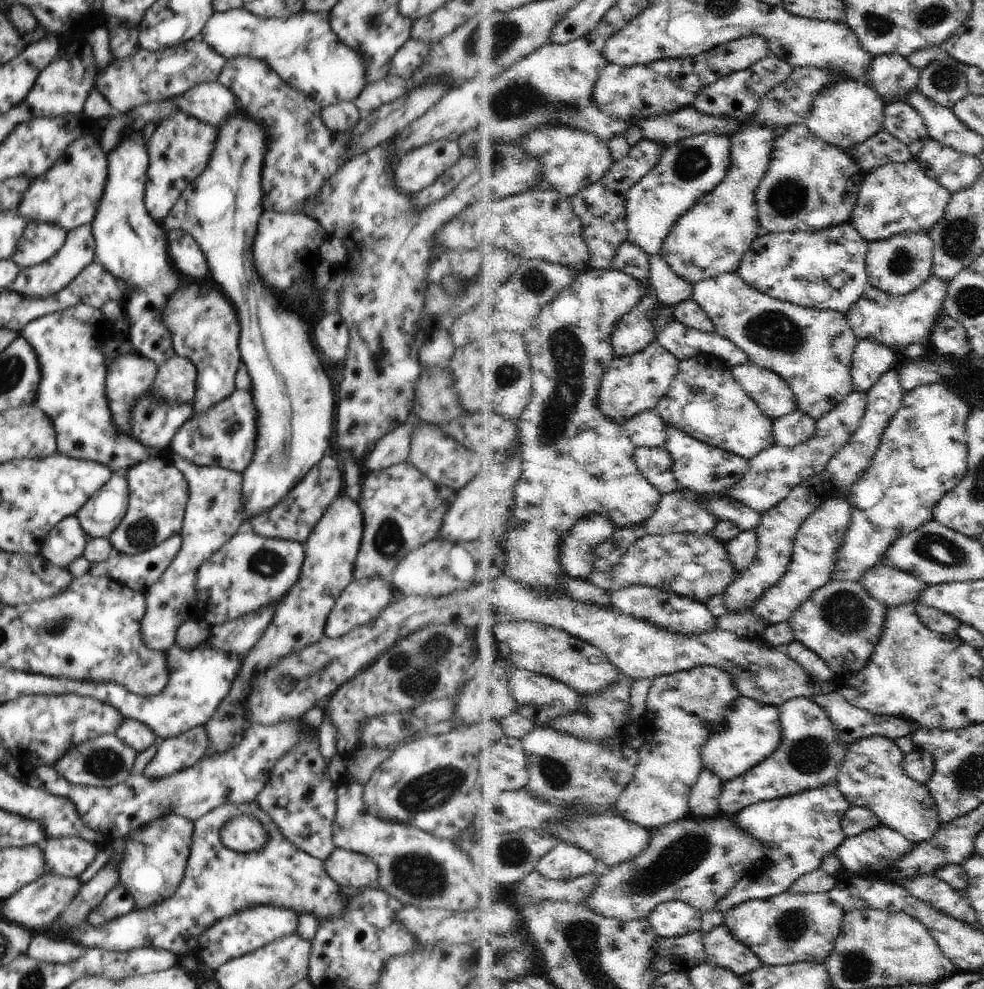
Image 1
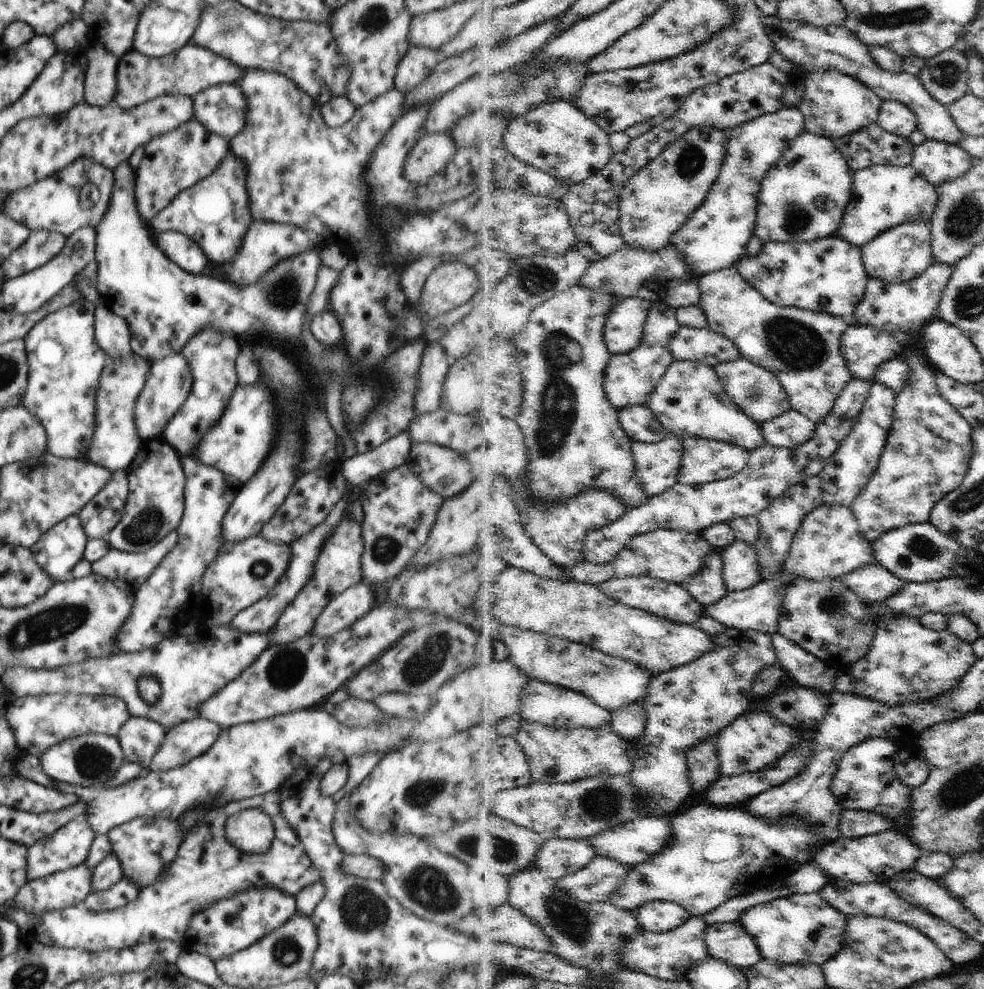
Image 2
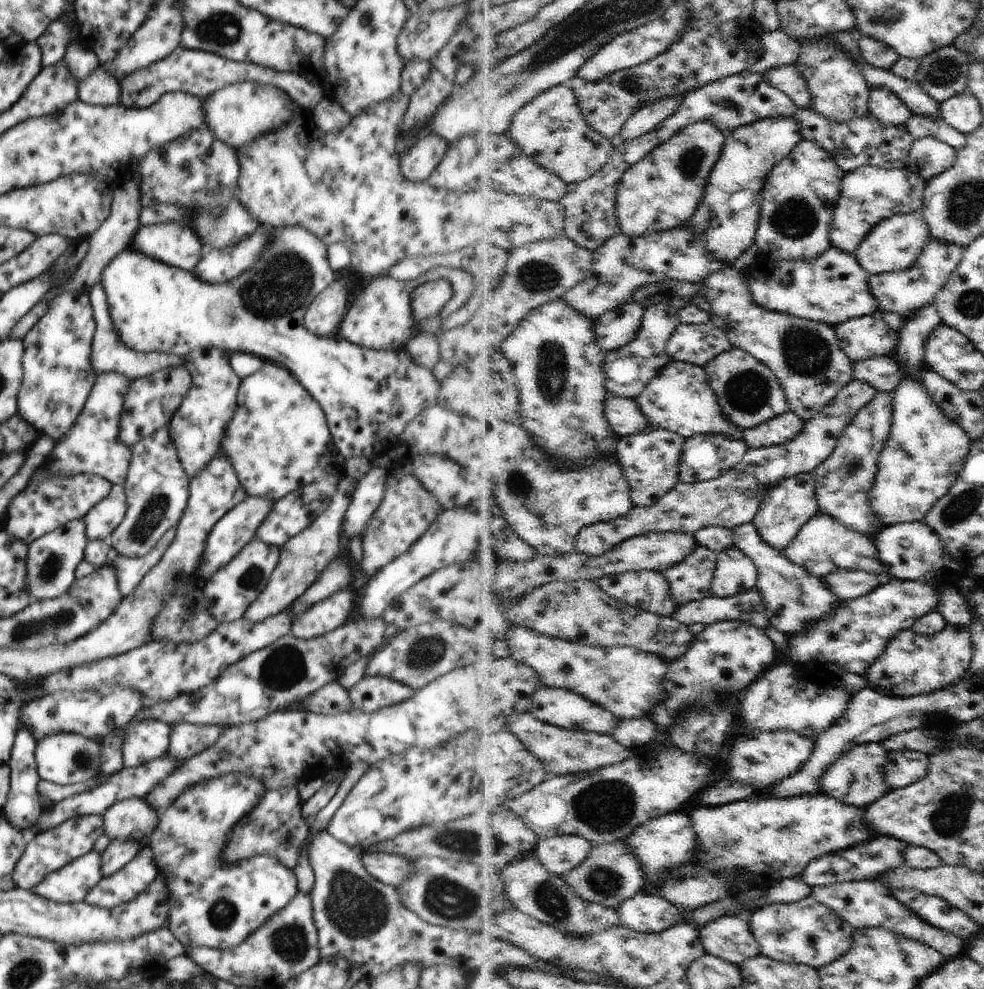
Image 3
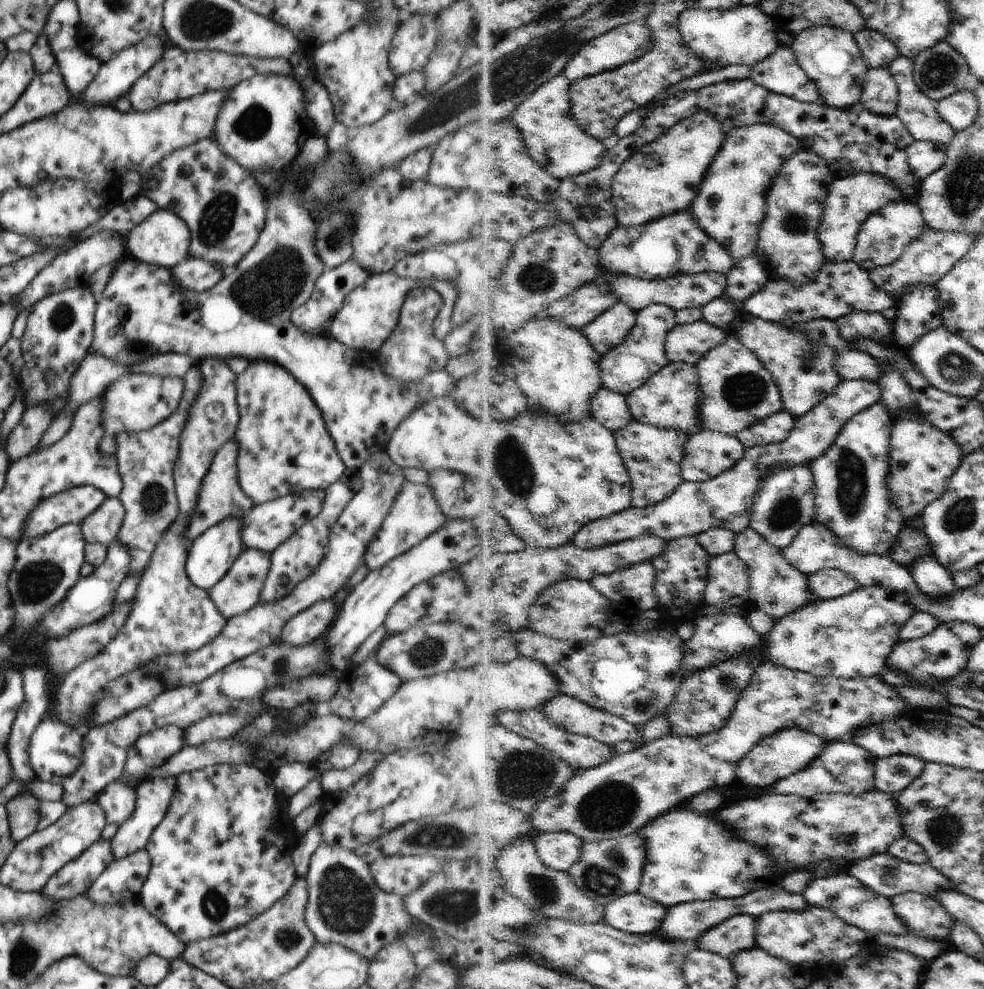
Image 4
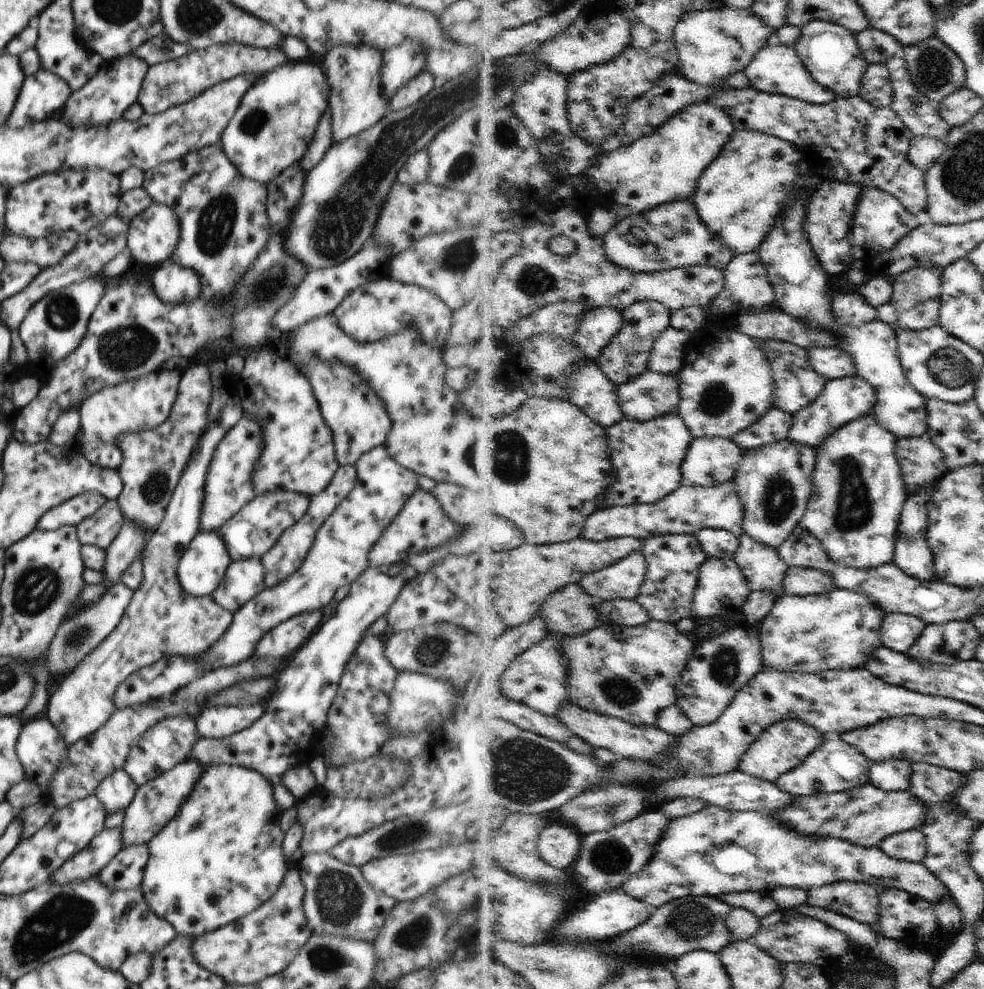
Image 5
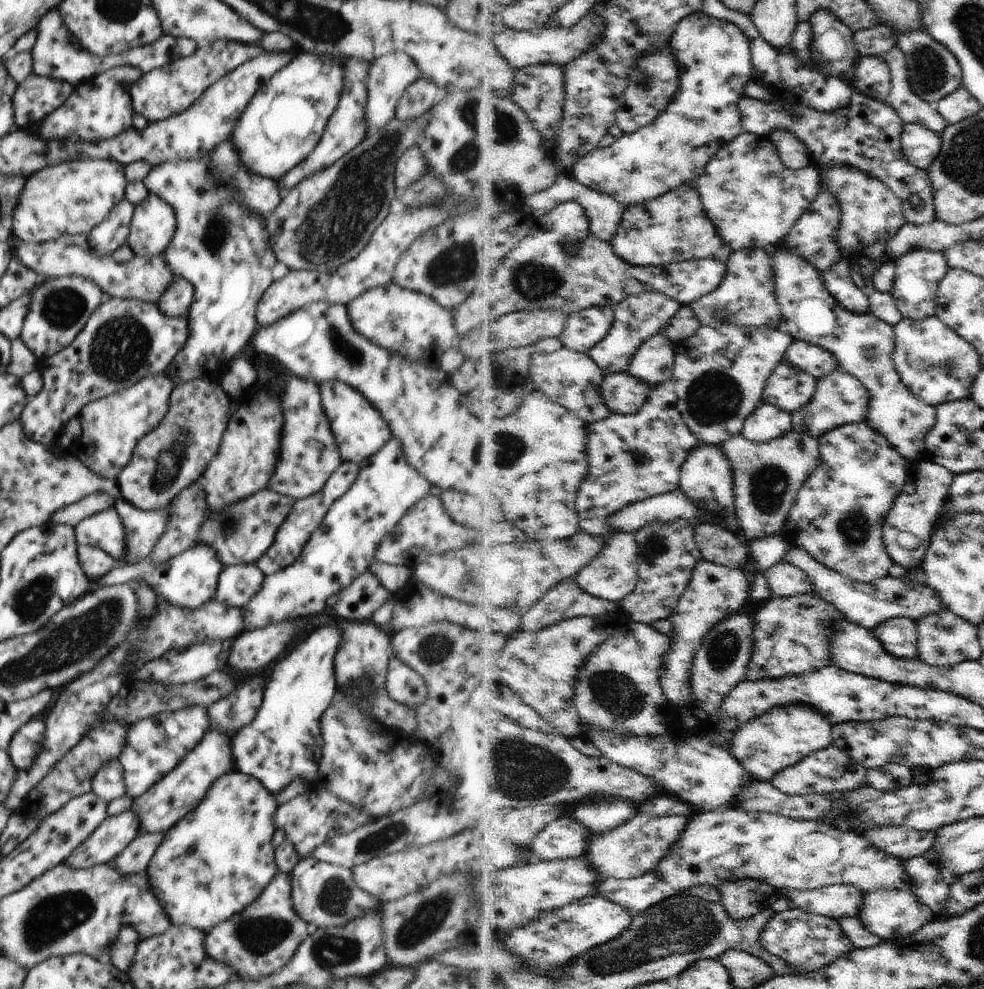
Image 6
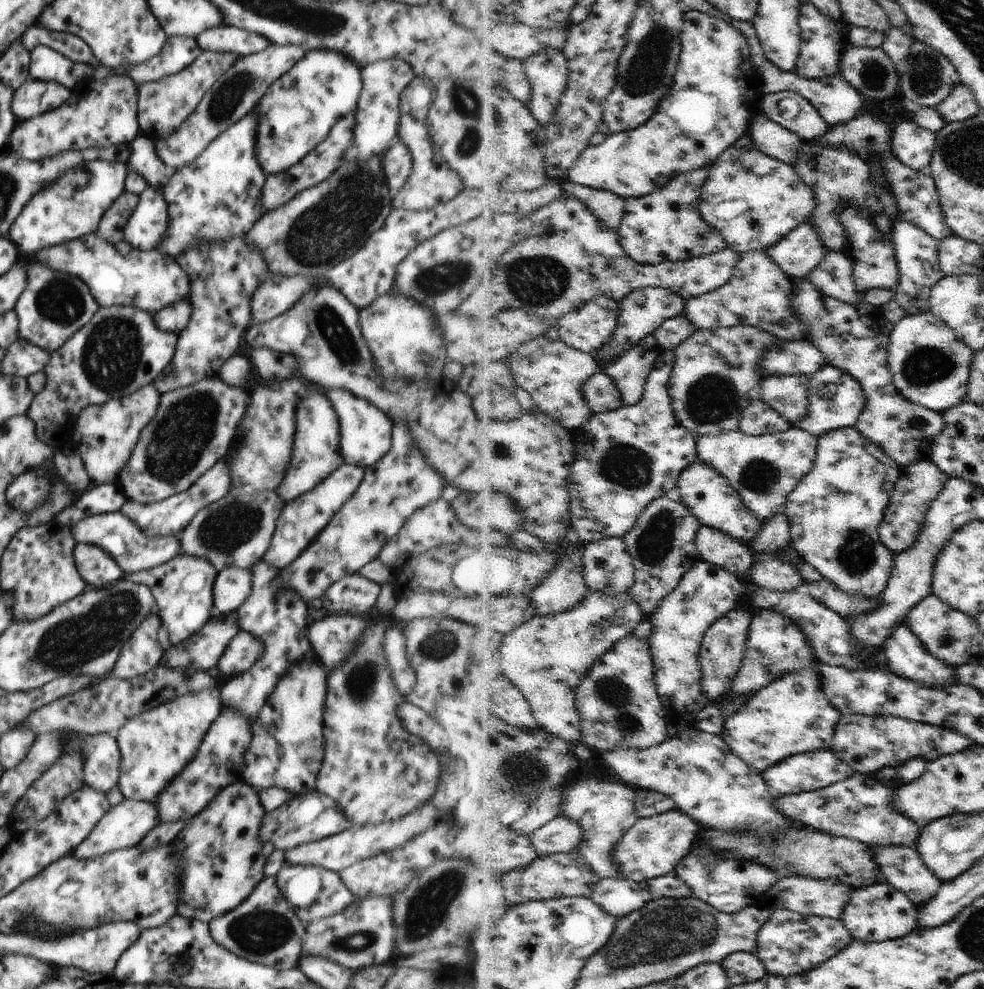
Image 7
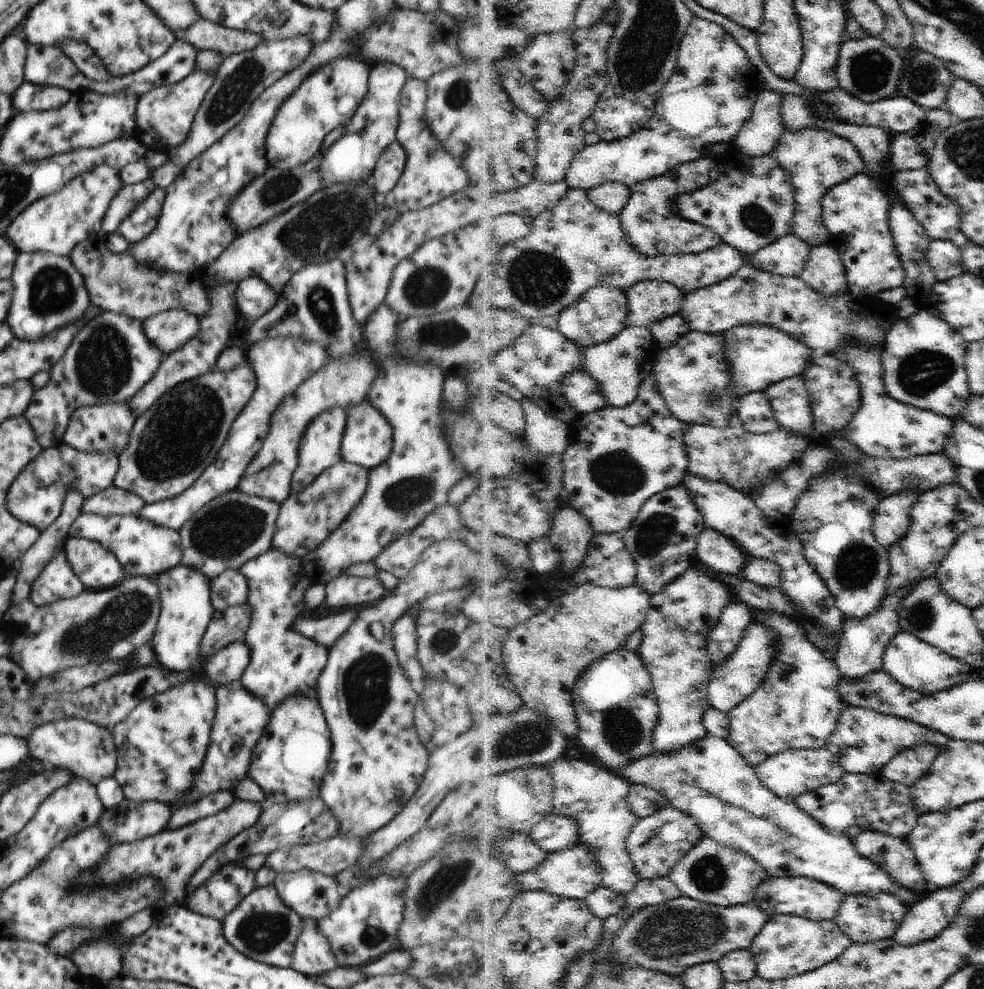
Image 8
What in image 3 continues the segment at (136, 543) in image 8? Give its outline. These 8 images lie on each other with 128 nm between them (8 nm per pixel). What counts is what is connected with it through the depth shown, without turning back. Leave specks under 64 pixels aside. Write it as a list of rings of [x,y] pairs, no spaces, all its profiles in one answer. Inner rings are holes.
[[[116,483],[112,492],[97,502],[84,515],[88,541],[108,540],[112,531],[122,522],[127,509],[125,486]]]

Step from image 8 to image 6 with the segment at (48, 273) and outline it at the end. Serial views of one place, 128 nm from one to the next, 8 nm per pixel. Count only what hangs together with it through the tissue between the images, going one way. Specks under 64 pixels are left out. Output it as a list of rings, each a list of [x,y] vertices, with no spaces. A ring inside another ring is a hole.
[[[82,276],[48,278],[30,292],[30,304],[20,338],[36,356],[37,361],[46,360],[66,349],[74,341],[104,299],[105,296],[96,286],[96,282],[90,282],[88,278]]]

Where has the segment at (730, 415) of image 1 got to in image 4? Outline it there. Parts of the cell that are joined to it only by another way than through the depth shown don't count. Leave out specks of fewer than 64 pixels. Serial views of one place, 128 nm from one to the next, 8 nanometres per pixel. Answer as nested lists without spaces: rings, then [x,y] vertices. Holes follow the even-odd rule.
[[[671,363],[627,398],[636,421],[661,428],[680,428],[692,435],[704,431],[704,424],[700,418],[702,416],[702,386],[700,386],[698,365]]]

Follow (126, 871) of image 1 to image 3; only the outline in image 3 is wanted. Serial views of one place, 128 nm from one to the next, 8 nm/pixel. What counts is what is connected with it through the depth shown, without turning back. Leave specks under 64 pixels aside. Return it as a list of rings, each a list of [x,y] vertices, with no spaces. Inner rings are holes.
[[[130,797],[113,804],[102,816],[105,835],[110,839],[142,838],[141,848],[150,848],[151,834],[158,826],[157,812],[144,800]]]

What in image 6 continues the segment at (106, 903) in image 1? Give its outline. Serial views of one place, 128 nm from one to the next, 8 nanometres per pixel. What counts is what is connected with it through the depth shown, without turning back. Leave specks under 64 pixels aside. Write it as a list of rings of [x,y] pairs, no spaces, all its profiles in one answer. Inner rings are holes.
[[[164,832],[139,834],[110,864],[114,866],[114,870],[118,870],[124,876],[126,874],[144,874],[162,840],[164,840]]]

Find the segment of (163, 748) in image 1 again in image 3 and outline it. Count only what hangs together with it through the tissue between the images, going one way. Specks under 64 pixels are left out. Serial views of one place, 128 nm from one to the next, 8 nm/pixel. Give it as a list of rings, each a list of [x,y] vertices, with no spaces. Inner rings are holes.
[[[189,722],[173,724],[166,756],[181,764],[212,746],[223,730],[224,727],[218,725],[197,725]]]

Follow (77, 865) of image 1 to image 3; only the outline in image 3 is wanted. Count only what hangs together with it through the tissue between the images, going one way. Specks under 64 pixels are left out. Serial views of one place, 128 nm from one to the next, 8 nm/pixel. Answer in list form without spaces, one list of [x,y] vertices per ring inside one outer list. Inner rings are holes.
[[[86,815],[68,819],[55,829],[29,836],[24,854],[20,857],[13,872],[16,887],[30,891],[50,873],[94,850],[97,838],[105,834],[103,828],[103,818],[100,815]]]

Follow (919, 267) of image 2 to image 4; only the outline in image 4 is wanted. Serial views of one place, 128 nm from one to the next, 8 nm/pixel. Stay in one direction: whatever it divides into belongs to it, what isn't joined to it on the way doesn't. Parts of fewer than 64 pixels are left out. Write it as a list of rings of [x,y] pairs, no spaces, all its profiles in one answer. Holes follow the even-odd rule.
[[[907,200],[888,204],[884,210],[874,214],[862,226],[854,261],[859,263],[860,267],[868,270],[889,266],[894,264],[894,262],[898,262],[904,256],[908,246],[911,246],[912,242],[916,242],[924,234],[925,225],[924,212],[918,203]]]

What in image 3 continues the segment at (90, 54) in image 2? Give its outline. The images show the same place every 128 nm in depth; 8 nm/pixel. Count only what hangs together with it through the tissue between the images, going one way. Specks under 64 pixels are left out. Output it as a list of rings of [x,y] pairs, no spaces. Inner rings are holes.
[[[98,65],[92,74],[78,82],[80,101],[91,105],[122,104],[120,84],[105,66]]]

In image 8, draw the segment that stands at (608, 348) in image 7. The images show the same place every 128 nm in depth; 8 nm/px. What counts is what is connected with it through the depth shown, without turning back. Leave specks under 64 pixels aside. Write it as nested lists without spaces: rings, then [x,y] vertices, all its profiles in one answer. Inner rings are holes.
[[[647,280],[628,292],[631,313],[627,327],[650,327],[668,317],[683,312],[687,292],[675,284],[661,280]]]

